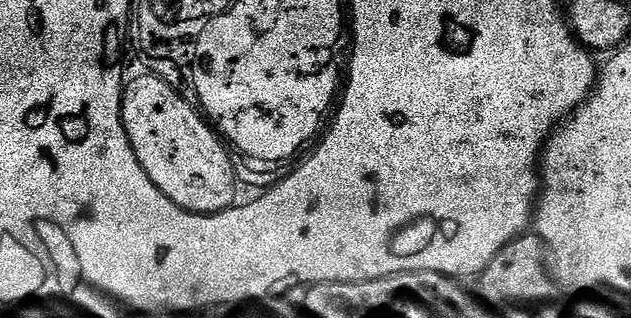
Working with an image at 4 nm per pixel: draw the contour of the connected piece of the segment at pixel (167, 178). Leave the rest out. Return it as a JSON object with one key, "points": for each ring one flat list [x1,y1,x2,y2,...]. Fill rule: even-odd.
{"points":[[144,72,140,78,135,78,132,82,130,79,126,83,123,92,123,123,129,144,137,160,141,160,141,168,145,168,149,180,153,180,153,184,157,184,157,188,161,188,161,192,165,192,173,204,194,214,216,214,230,188,235,166,229,160,227,147,220,135,204,121,192,103,185,101,178,90,164,78]]}

